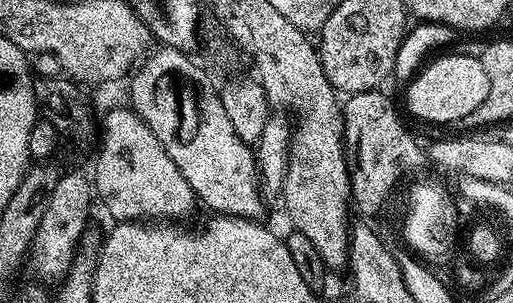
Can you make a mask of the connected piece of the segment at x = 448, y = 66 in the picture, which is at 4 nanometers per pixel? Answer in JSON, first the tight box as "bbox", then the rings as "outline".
{"bbox":[405,53,487,125],"outline":[[[449,53],[437,55],[432,58],[408,82],[409,90],[405,93],[405,101],[409,104],[409,109],[421,121],[430,121],[433,125],[449,125],[459,123],[483,99],[487,99],[487,71],[483,71],[483,63],[480,56],[468,57],[465,53]]]}

